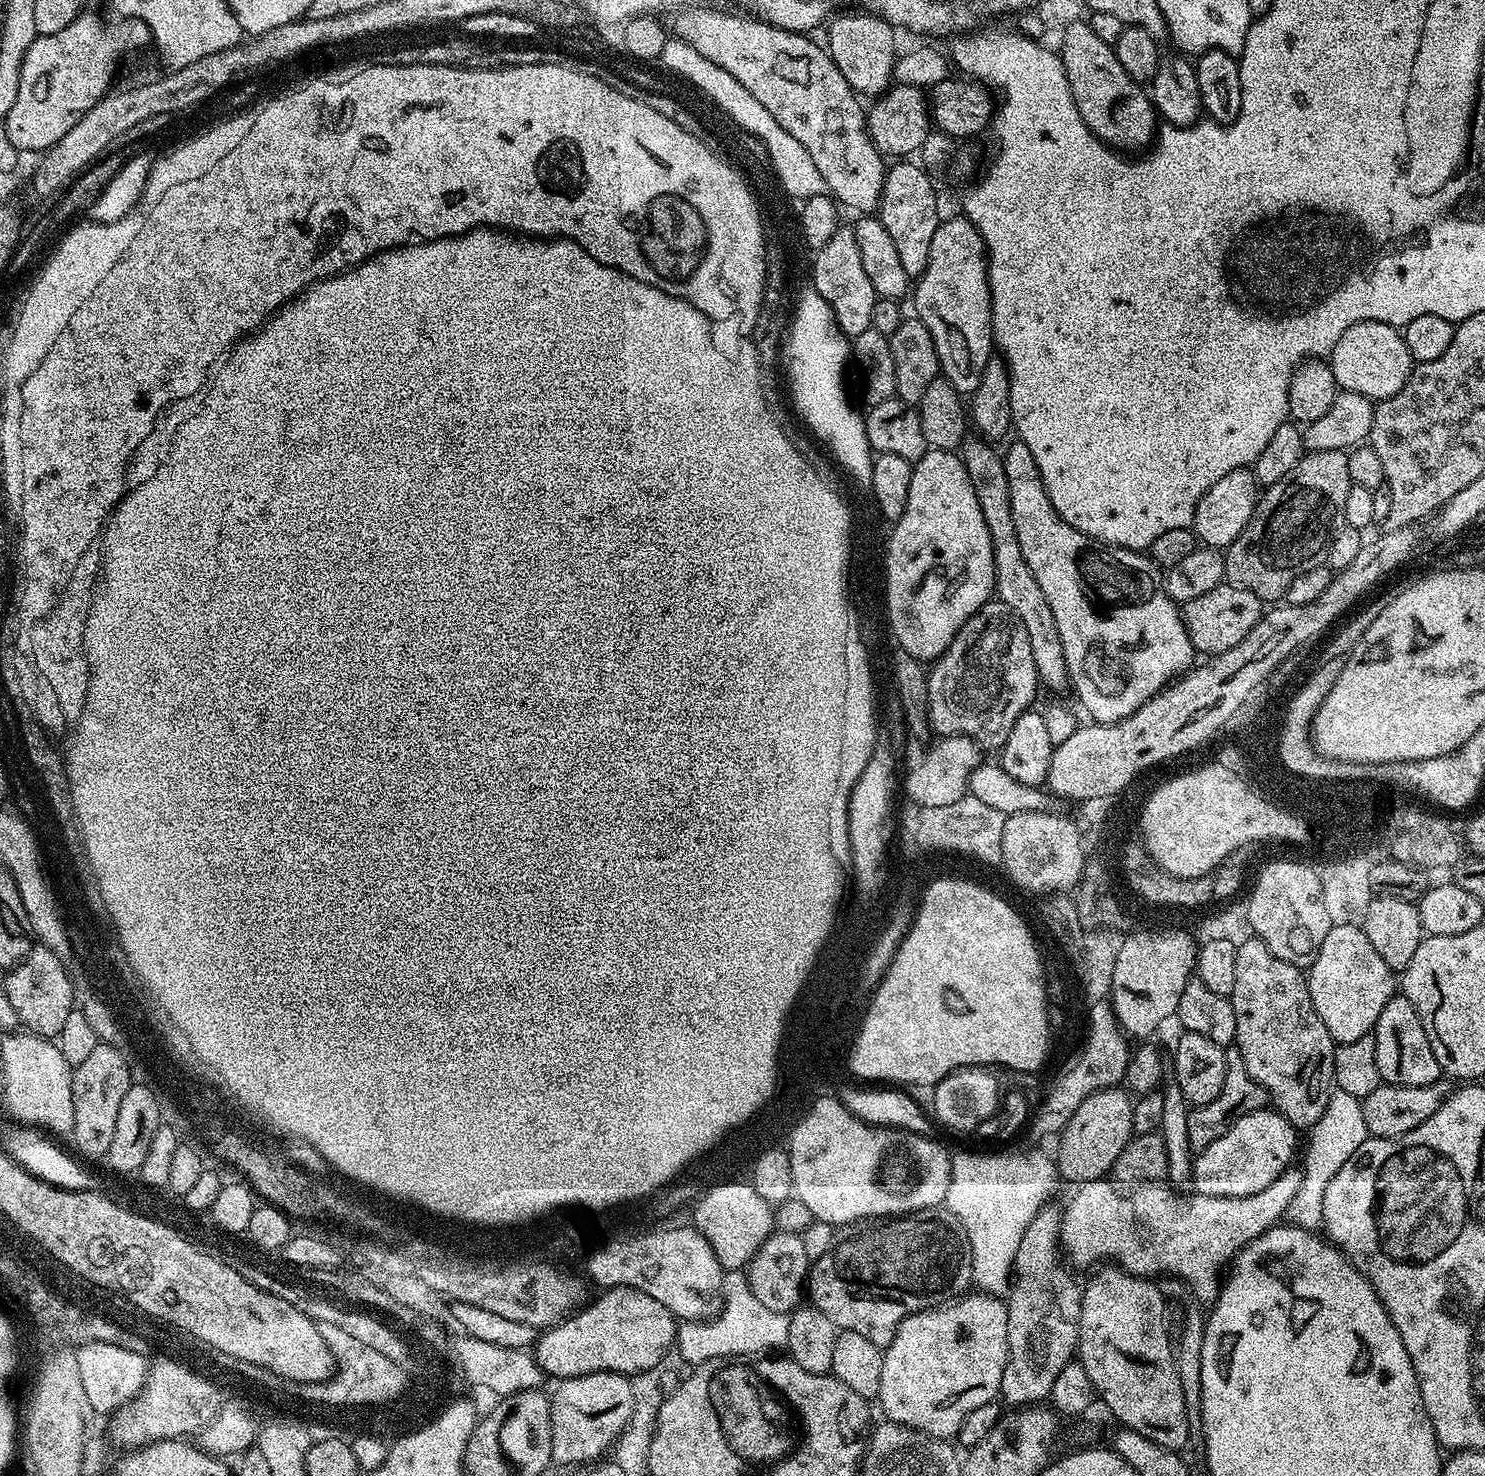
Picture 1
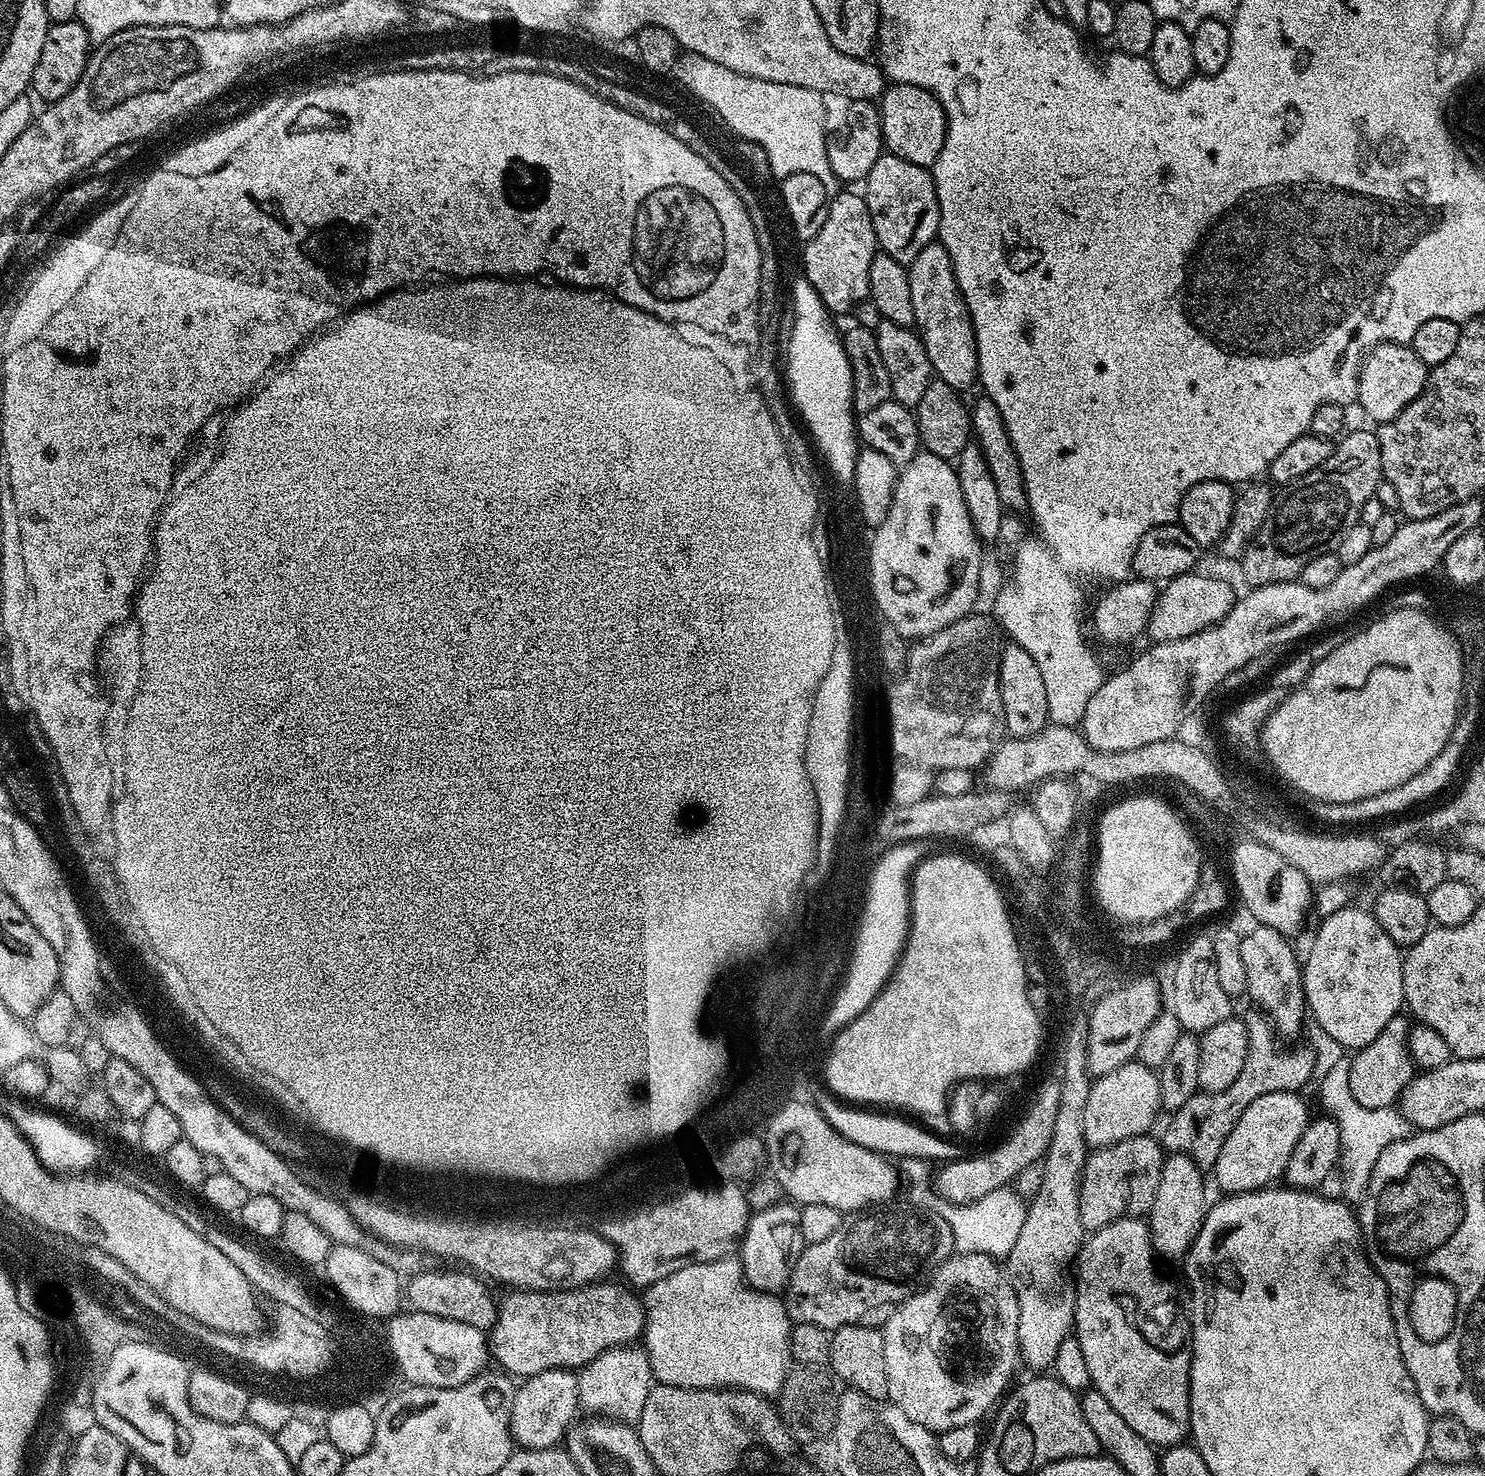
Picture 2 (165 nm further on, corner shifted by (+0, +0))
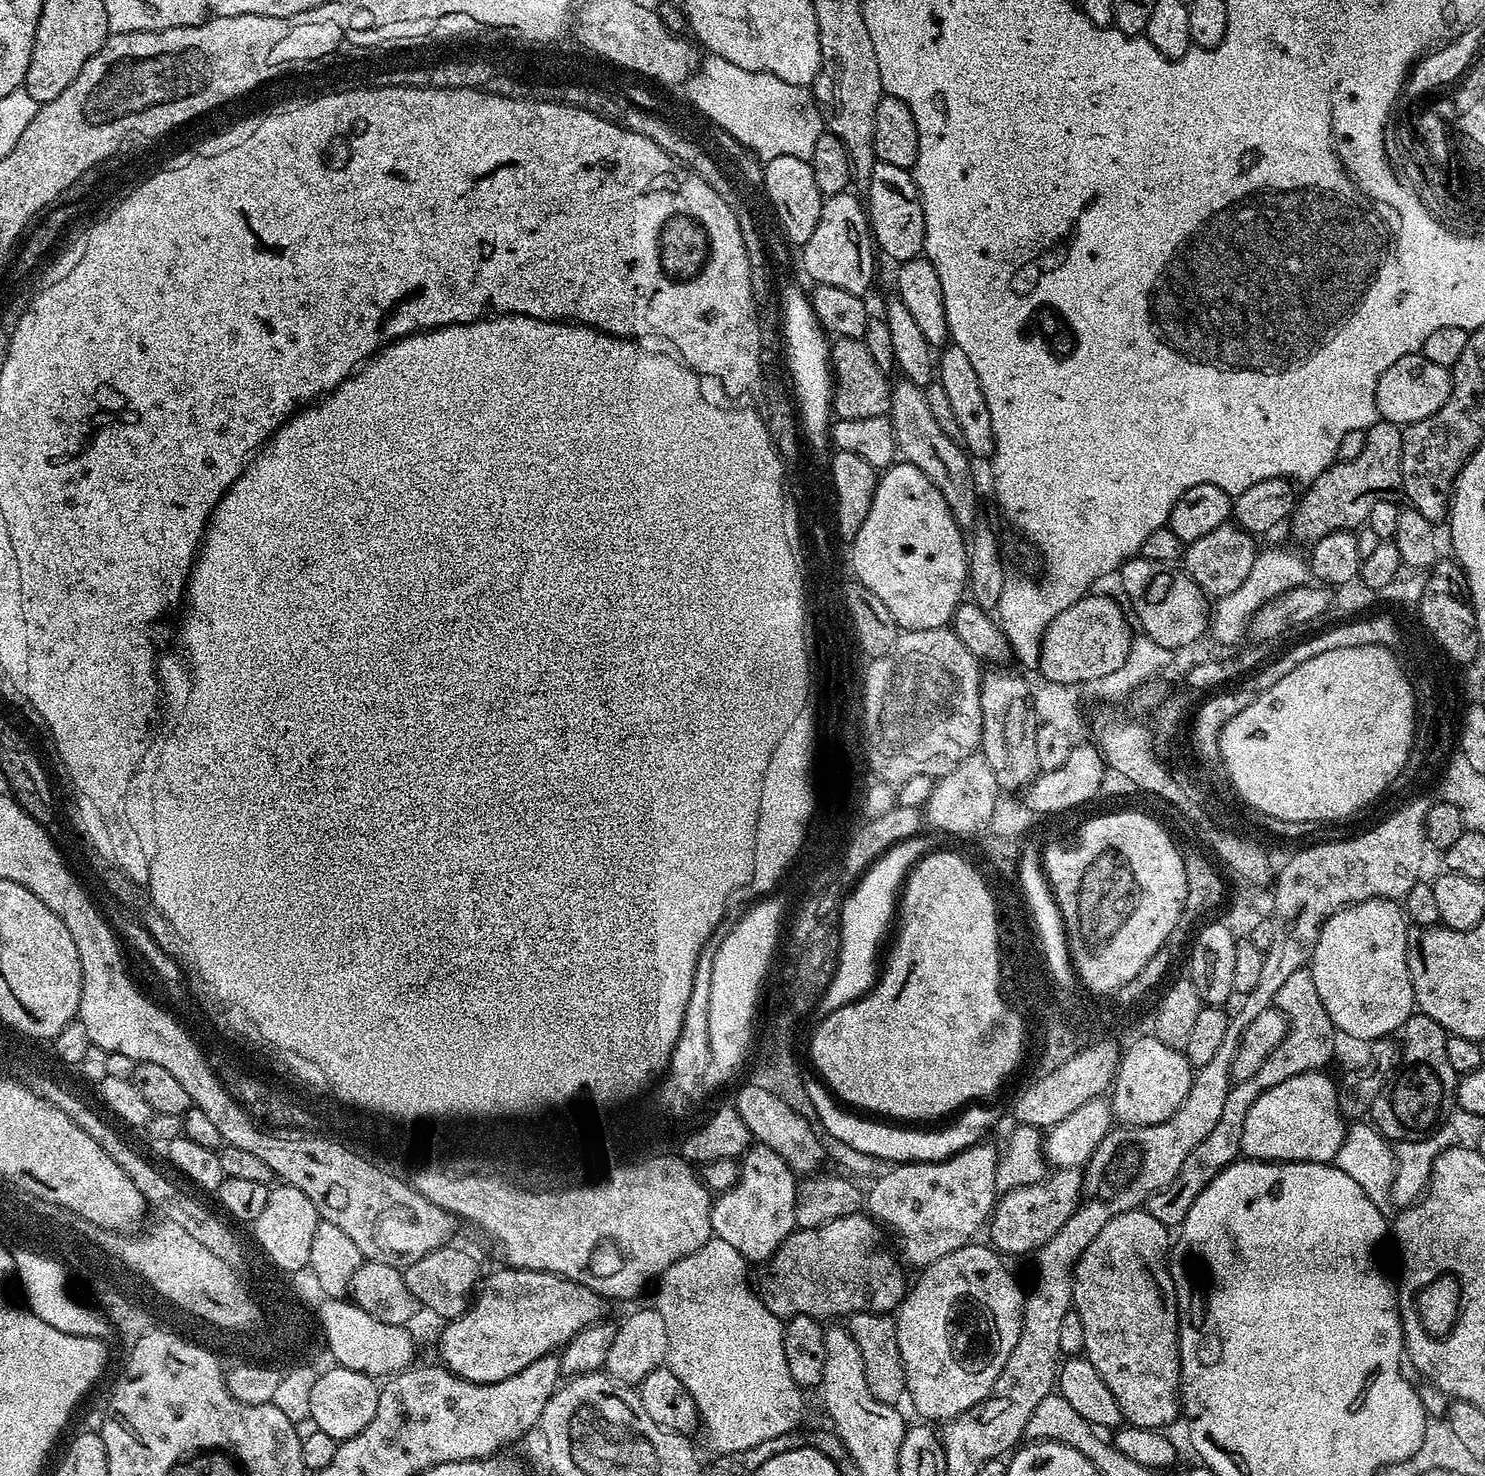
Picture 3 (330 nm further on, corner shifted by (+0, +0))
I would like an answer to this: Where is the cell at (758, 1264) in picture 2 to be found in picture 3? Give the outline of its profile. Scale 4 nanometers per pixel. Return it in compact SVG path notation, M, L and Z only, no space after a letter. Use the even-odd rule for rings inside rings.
M762 1143L749 1147L740 1160L740 1177L730 1190L719 1193L712 1205L712 1231L715 1239L730 1242L738 1254L742 1254L745 1261L761 1260L767 1262L782 1246L782 1242L790 1233L795 1232L796 1219L794 1218L794 1198L796 1197L797 1173L788 1167L786 1161L774 1150L770 1150Z

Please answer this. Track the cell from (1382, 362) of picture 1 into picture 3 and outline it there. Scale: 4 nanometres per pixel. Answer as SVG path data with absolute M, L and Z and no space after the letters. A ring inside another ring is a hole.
M1423 354L1403 356L1398 358L1398 362L1394 362L1394 366L1390 366L1390 370L1386 370L1386 374L1382 374L1382 378L1378 378L1376 411L1379 419L1388 420L1391 424L1403 426L1414 422L1422 422L1422 418L1430 418L1430 414L1437 412L1448 401L1451 389L1452 374L1449 369L1430 362Z

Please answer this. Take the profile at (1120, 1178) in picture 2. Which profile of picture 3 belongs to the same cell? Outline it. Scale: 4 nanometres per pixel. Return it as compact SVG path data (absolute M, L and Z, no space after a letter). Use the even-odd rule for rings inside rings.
M1061 1168L1045 1175L1037 1184L1024 1184L1021 1188L1012 1188L997 1199L990 1217L992 1228L991 1247L1001 1254L1009 1252L1020 1256L1023 1252L1035 1253L1044 1243L1070 1219L1080 1207L1084 1191L1085 1173L1080 1168Z

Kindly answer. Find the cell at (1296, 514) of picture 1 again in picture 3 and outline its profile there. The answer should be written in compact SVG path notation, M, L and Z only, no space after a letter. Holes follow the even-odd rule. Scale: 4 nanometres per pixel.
M1377 419L1364 433L1364 449L1358 458L1333 464L1303 489L1304 497L1295 501L1290 517L1292 532L1300 540L1315 542L1326 534L1359 529L1379 500L1396 500L1403 490L1401 425Z

